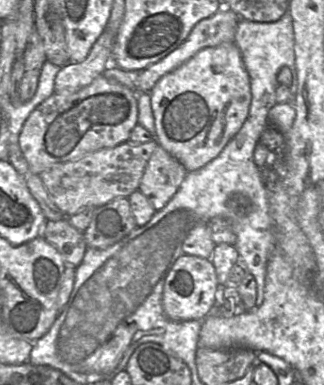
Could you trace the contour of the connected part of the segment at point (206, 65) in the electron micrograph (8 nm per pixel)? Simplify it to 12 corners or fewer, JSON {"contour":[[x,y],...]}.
{"contour":[[235,42],[203,48],[149,93],[155,140],[187,172],[251,104]]}

